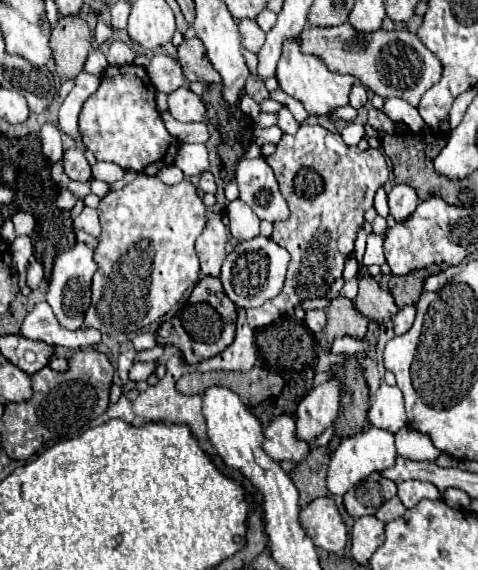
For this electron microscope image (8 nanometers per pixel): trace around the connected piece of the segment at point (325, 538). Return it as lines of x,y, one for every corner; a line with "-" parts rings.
330,496
312,500
304,510
300,510
300,524
316,548
324,548
328,552
344,550
348,532

